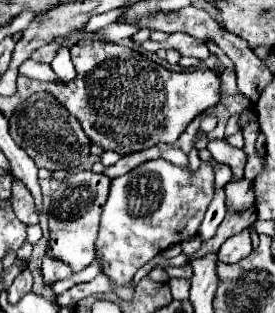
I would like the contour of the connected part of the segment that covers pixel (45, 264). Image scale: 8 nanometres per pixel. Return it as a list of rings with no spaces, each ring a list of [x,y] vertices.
[[[46,256],[46,258],[42,259],[41,273],[44,283],[51,286],[54,282],[58,282],[58,280],[70,276],[72,270],[70,270],[66,264],[62,264],[62,262],[58,262],[58,260]]]

